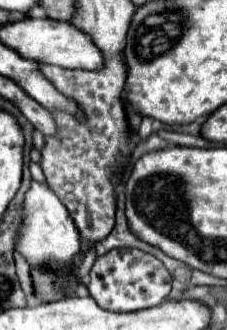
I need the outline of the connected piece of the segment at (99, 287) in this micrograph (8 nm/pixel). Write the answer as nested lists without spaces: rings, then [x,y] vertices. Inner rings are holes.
[[[117,248],[99,256],[91,268],[89,294],[95,302],[107,310],[123,310],[135,312],[143,308],[151,308],[167,300],[171,292],[171,274],[167,268],[151,254],[137,248]]]

